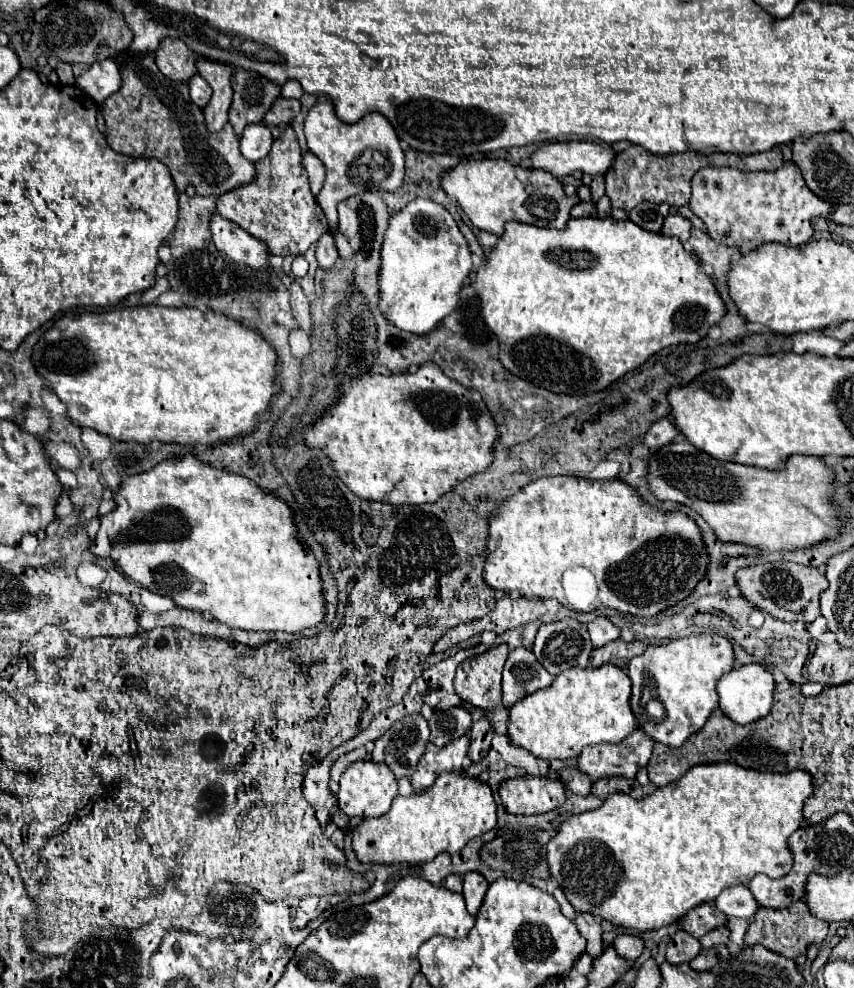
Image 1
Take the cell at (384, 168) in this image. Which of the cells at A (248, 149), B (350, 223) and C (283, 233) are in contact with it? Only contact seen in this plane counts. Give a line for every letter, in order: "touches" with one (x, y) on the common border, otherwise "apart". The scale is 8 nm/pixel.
A: apart
B: touches (337, 213)
C: touches (323, 213)

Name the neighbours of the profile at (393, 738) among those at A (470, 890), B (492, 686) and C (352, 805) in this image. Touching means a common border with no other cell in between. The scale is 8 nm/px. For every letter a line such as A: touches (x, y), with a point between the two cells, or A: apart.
A: apart
B: apart
C: touches (386, 765)

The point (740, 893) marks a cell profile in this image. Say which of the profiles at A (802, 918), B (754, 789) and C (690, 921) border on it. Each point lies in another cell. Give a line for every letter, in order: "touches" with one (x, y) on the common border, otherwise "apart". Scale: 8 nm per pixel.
A: touches (755, 914)
B: touches (727, 886)
C: touches (720, 910)

